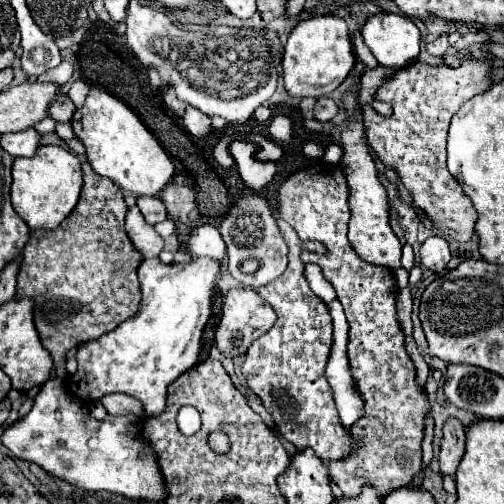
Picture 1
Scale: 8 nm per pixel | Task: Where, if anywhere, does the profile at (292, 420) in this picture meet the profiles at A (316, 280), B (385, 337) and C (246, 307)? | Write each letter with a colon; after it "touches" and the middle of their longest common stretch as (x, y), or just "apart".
A: touches (310, 287)
B: touches (291, 227)
C: touches (273, 324)

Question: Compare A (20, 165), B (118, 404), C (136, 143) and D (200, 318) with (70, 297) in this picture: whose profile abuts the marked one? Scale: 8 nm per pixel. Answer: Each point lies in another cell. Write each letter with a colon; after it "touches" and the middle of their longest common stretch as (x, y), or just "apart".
A: touches (74, 207)
B: apart
C: touches (103, 175)
D: touches (130, 317)

